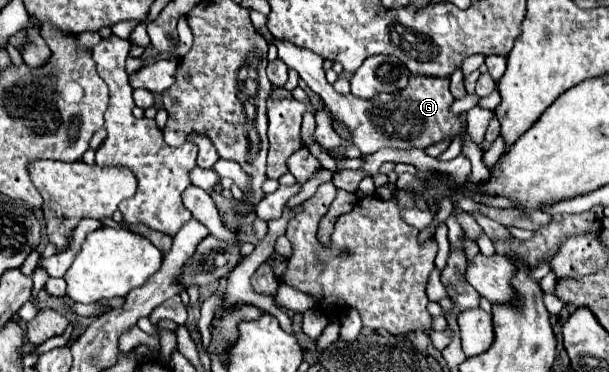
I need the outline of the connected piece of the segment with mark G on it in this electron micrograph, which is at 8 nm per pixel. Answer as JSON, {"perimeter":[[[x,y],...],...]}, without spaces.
{"perimeter":[[[272,38],[272,44],[278,48],[278,58],[286,62],[290,68],[294,68],[300,78],[306,82],[306,86],[316,92],[322,102],[334,112],[338,120],[342,120],[350,132],[352,132],[352,144],[362,150],[364,156],[374,154],[382,148],[420,148],[426,150],[428,146],[434,146],[442,140],[454,140],[464,132],[464,120],[458,114],[450,112],[450,106],[454,102],[454,96],[450,94],[450,78],[432,78],[432,76],[420,76],[410,74],[408,86],[394,92],[394,94],[376,94],[370,100],[358,98],[354,94],[338,94],[332,84],[326,80],[326,72],[322,68],[322,58],[316,56],[310,50],[298,48],[292,42],[284,38]]]}

